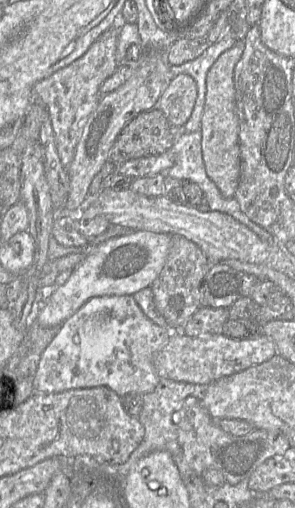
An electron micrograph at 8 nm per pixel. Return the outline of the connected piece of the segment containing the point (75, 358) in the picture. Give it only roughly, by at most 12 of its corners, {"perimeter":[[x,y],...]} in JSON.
{"perimeter":[[132,295],[93,297],[43,351],[34,391],[160,382],[172,329]]}

